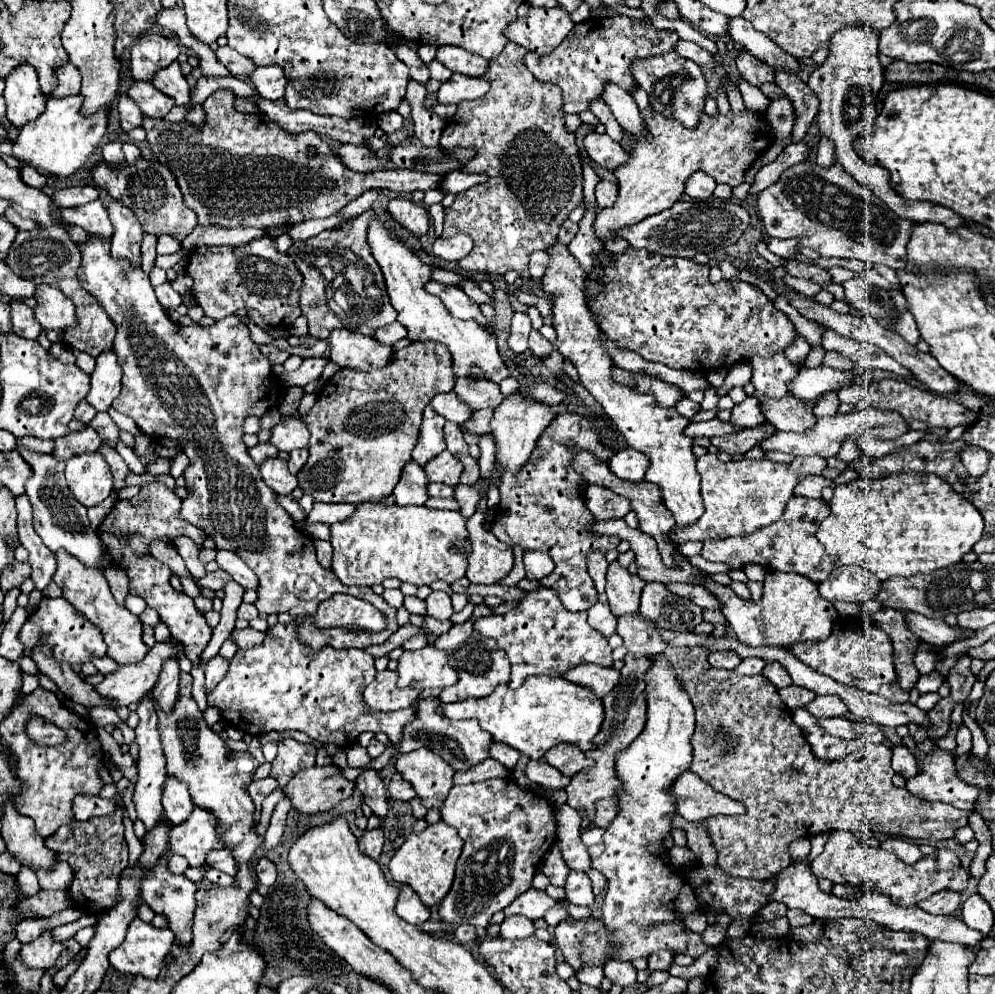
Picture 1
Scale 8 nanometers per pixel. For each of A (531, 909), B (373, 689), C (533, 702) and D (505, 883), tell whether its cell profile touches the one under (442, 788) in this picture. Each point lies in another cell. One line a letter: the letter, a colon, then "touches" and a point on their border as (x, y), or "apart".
A: apart
B: apart
C: apart
D: touches (446, 797)

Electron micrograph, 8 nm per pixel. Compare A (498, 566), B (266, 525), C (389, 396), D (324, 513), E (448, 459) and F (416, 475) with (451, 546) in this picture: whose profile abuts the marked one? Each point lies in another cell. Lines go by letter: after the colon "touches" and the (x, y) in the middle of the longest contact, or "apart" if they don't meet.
A: touches (470, 545)
B: touches (346, 584)
C: touches (371, 500)
D: touches (345, 517)
E: apart
F: touches (409, 505)

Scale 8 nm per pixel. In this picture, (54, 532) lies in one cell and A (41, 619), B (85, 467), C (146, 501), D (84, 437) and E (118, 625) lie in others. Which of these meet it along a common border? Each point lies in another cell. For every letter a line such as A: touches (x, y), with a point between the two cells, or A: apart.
A: apart
B: touches (70, 488)
C: touches (100, 539)
D: touches (59, 457)
E: touches (77, 558)

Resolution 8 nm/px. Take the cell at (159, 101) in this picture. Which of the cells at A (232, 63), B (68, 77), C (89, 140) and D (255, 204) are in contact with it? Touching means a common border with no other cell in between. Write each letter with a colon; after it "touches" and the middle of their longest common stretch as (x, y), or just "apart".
A: apart
B: apart
C: apart
D: touches (153, 117)

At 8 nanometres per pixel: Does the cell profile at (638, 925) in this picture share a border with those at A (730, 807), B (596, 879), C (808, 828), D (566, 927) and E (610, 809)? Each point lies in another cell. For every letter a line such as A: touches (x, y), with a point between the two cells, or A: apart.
A: touches (673, 793)
B: touches (602, 875)
C: touches (690, 701)
D: touches (586, 934)
E: touches (615, 815)

